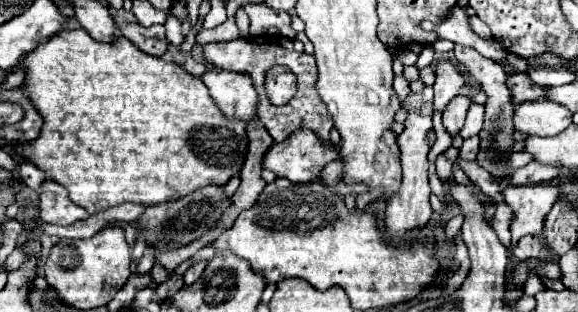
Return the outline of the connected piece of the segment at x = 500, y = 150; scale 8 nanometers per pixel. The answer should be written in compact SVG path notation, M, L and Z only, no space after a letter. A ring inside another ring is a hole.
M455 45L453 49L455 53L455 59L467 67L469 75L481 85L481 89L485 91L487 95L487 101L485 101L485 121L483 121L483 129L479 131L479 139L481 139L481 147L479 147L479 155L477 155L477 163L487 171L491 173L493 179L499 179L499 181L507 181L511 171L507 169L507 161L509 161L509 155L511 155L511 147L515 145L515 139L513 139L513 97L509 95L509 89L505 87L505 81L507 81L507 73L503 71L503 67L491 59L485 59L483 55L479 55L477 51L471 47L465 47L465 45Z

